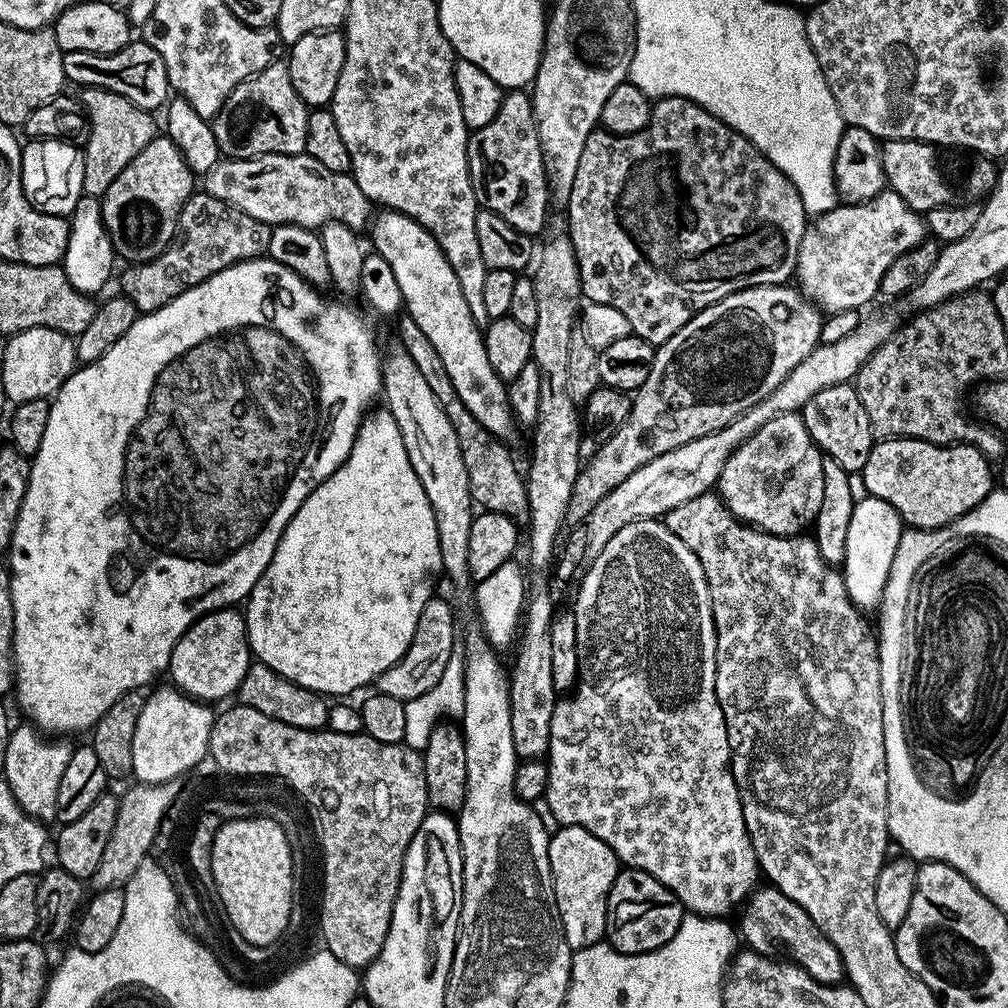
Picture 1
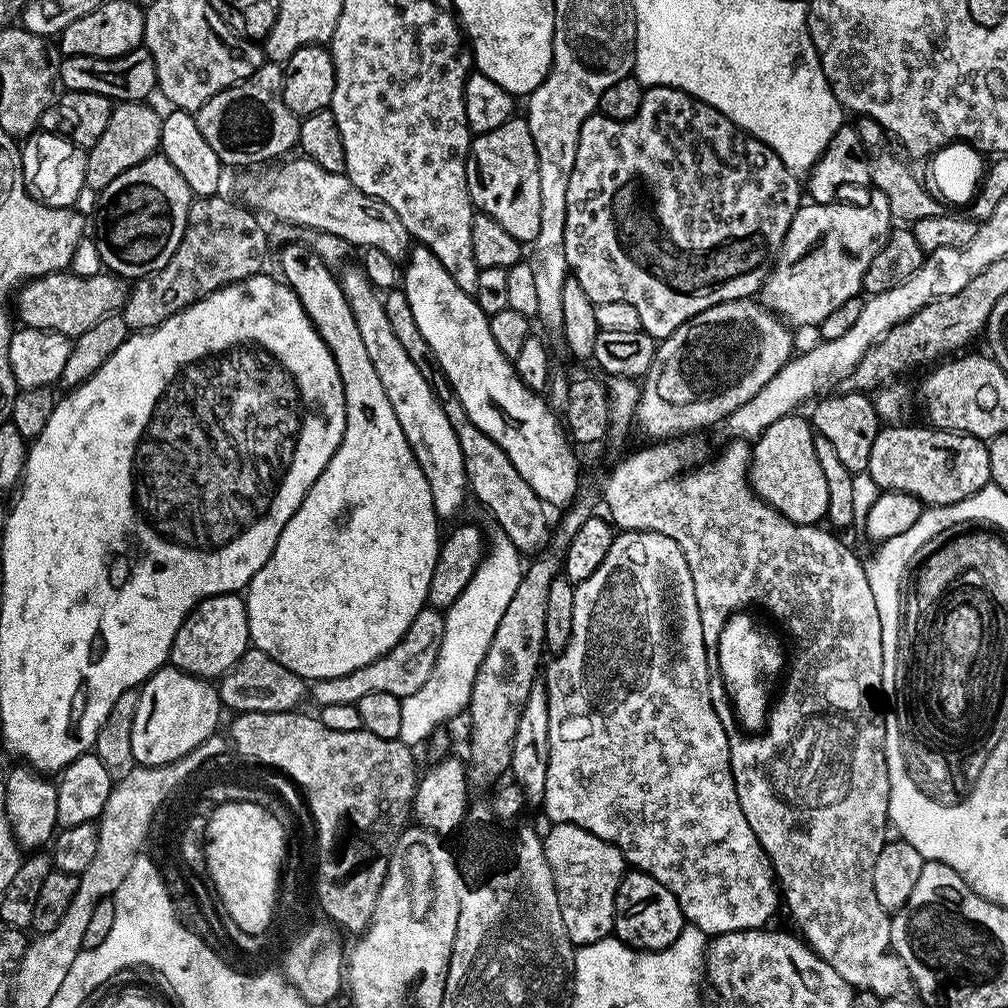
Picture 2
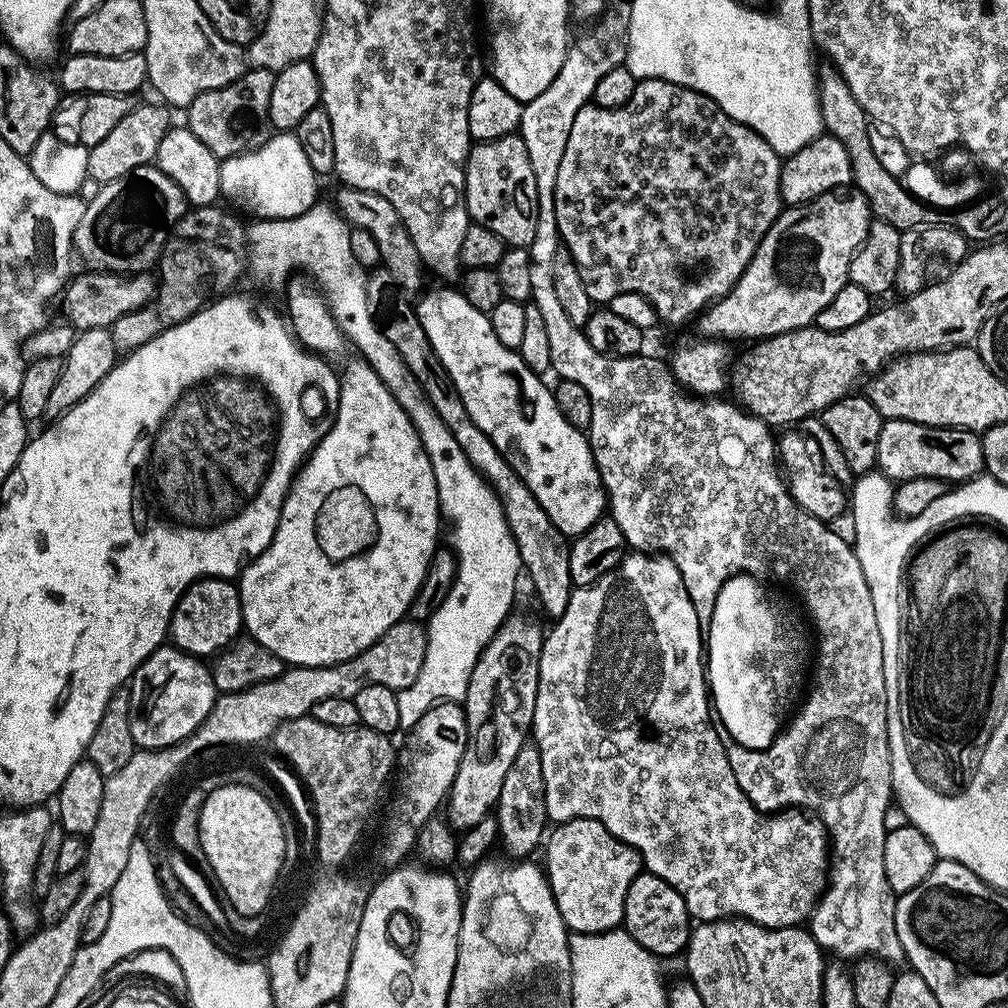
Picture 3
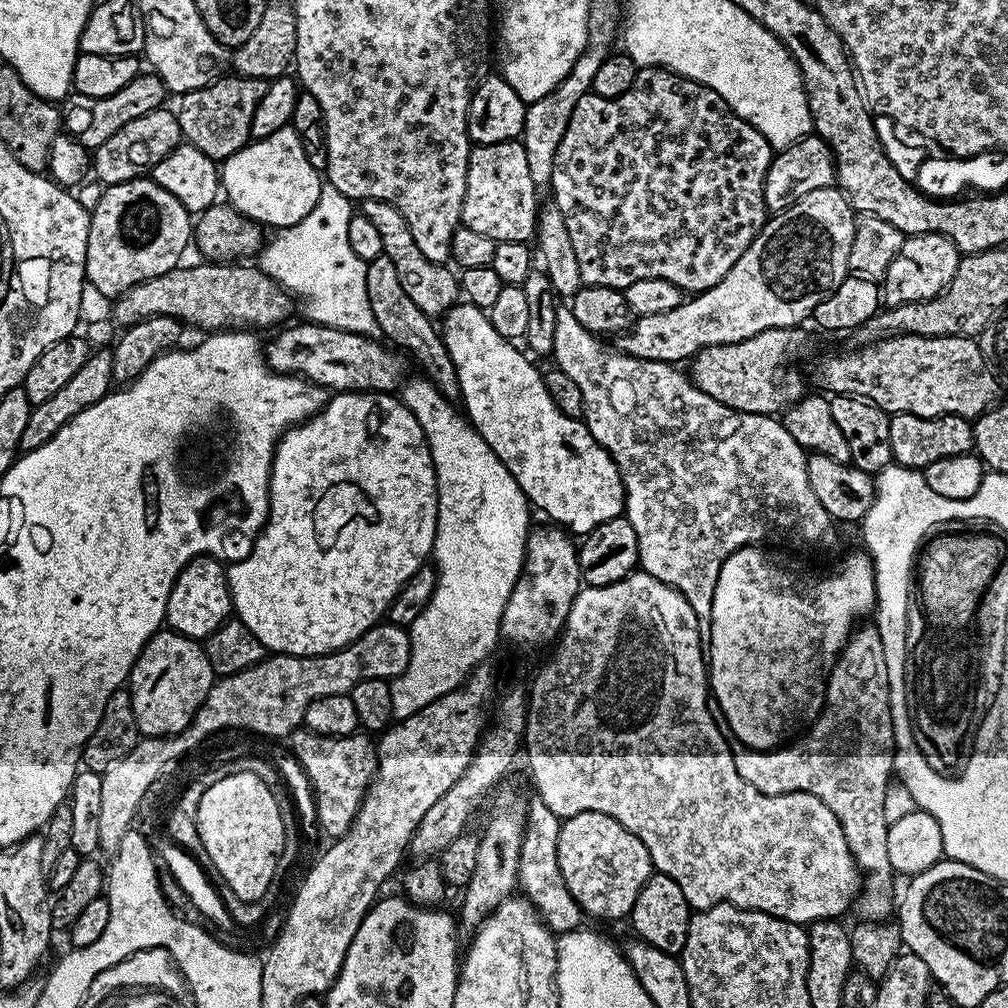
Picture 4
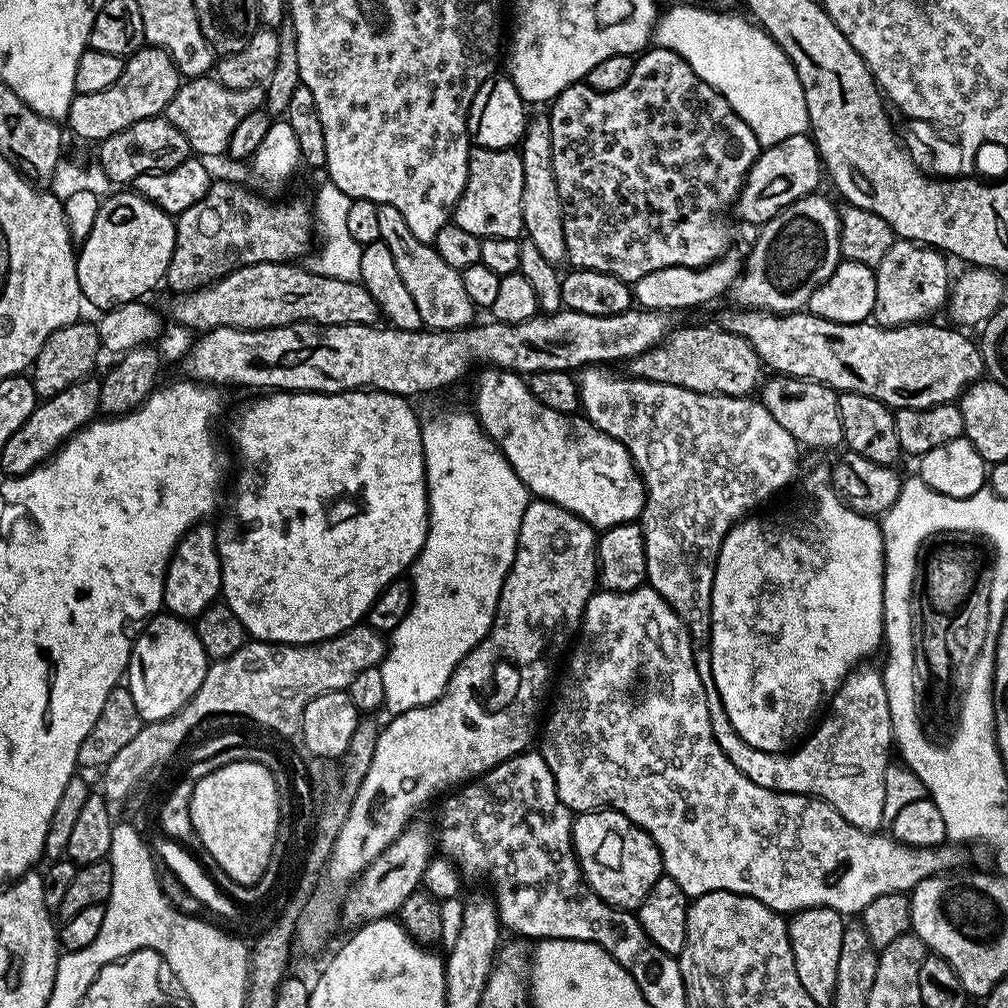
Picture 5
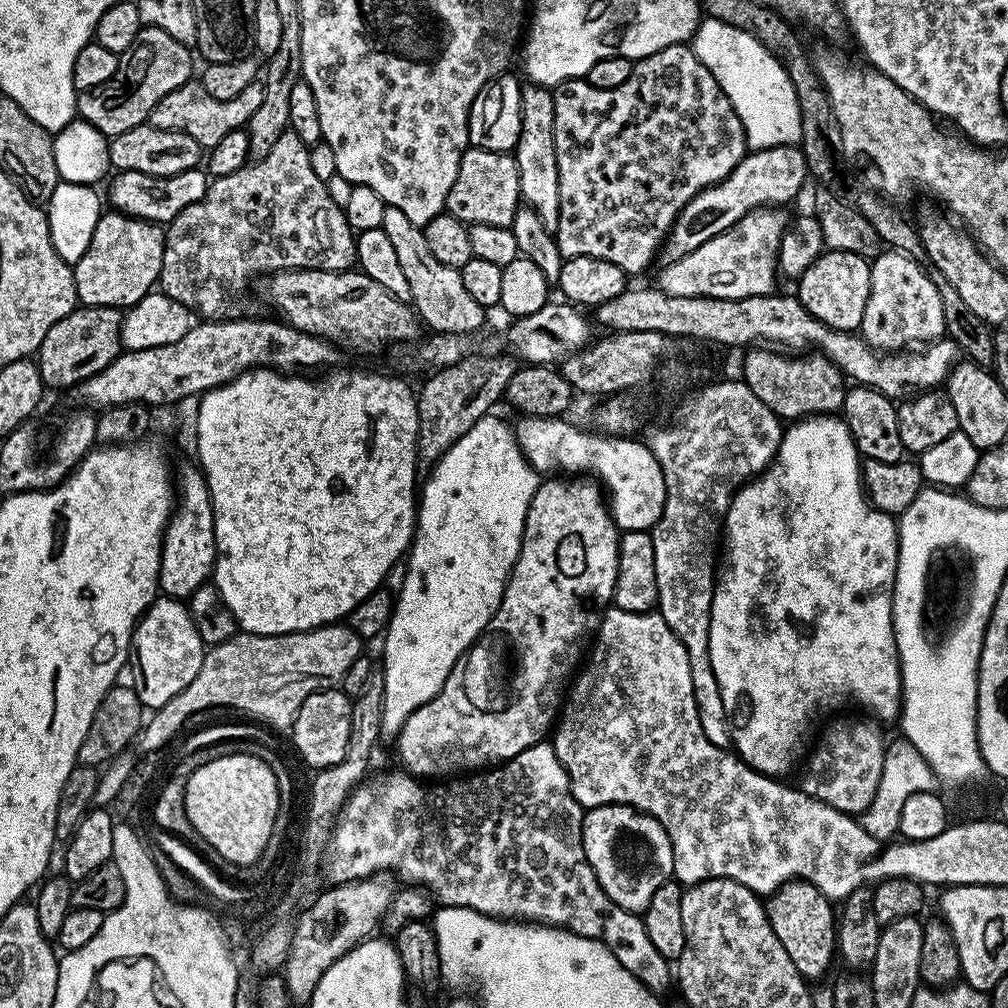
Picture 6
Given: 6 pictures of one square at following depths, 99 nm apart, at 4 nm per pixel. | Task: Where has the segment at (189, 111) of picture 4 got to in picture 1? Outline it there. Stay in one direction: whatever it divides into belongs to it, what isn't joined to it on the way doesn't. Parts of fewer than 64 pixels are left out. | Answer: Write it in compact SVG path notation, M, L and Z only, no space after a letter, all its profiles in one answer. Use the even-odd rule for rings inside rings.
M287 63L266 66L251 80L244 80L226 98L222 110L210 121L220 155L233 160L253 160L255 156L282 154L298 156L306 146L308 105L298 98L294 82L290 82Z

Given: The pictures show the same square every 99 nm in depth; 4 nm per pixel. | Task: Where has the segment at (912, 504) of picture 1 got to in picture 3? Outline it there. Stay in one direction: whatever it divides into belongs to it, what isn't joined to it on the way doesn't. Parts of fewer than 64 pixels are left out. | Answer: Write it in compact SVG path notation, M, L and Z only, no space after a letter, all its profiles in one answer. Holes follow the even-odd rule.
M885 420L878 434L876 468L893 482L914 478L963 482L981 475L983 466L980 436L967 428L935 428L909 420Z

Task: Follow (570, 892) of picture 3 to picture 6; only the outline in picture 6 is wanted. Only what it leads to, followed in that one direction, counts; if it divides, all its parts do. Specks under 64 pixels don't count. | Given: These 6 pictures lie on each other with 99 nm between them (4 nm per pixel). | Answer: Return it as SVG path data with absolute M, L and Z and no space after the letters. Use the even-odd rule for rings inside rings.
M603 804L585 811L584 849L602 890L627 912L642 914L658 886L673 879L674 854L666 830L654 817L625 804Z

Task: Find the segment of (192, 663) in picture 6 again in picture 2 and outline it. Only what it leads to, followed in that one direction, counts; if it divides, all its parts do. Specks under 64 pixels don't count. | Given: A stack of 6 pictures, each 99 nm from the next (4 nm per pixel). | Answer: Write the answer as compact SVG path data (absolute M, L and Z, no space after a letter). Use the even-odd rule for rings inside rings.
M165 666L157 670L139 689L138 710L134 714L134 730L130 730L130 750L134 750L137 765L161 767L190 754L200 743L206 742L217 731L222 705L217 685L199 676L191 676L181 668Z

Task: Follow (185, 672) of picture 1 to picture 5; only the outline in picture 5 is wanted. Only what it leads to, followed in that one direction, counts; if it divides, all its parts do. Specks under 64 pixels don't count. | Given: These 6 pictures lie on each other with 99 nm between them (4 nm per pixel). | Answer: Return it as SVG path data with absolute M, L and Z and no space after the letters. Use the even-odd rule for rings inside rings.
M201 522L178 542L176 552L168 563L168 573L164 579L163 607L171 615L181 620L195 621L211 604L221 599L224 583L218 547L218 532L211 528L211 523Z

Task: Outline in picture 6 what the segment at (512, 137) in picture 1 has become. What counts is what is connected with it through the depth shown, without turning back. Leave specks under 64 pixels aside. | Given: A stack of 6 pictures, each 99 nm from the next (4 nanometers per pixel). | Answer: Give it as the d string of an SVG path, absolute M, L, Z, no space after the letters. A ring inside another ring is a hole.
M471 146L464 149L460 155L458 178L454 178L454 186L450 186L450 194L444 203L450 215L469 226L485 224L511 228L514 214L521 204L515 155Z

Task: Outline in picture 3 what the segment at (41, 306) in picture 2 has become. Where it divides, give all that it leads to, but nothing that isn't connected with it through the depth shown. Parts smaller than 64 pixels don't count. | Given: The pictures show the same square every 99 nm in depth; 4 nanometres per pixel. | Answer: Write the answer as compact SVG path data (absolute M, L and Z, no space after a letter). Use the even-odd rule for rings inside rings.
M95 270L89 276L77 275L63 293L67 323L76 330L86 328L111 328L118 318L139 308L145 308L158 295L158 280L152 274L117 274Z

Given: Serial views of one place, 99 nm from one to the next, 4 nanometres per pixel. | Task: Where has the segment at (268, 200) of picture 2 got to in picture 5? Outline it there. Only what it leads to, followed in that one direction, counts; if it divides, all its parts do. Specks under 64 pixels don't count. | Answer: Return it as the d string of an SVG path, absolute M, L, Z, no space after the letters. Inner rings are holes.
M381 204L378 207L378 230L380 238L386 246L390 246L390 254L394 254L394 266L398 266L398 274L406 290L410 290L410 298L414 298L414 306L418 306L420 323L425 329L437 332L456 332L459 328L467 328L477 319L478 309L470 302L470 294L466 294L466 286L462 286L461 272L454 266L446 266L442 258L438 258L432 244L414 238L414 230L406 226L406 218L394 210L394 206Z

